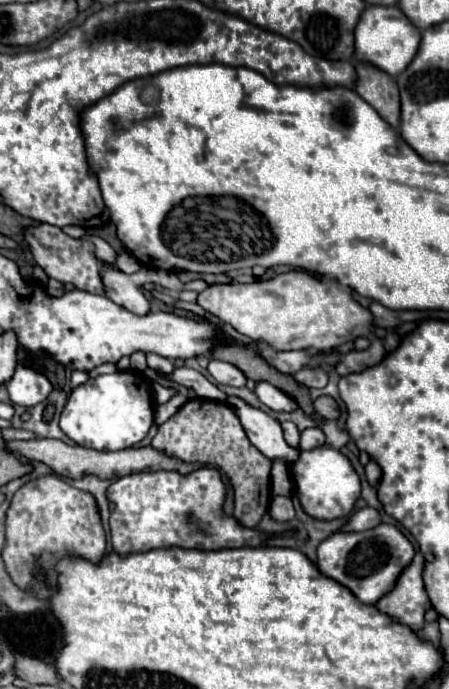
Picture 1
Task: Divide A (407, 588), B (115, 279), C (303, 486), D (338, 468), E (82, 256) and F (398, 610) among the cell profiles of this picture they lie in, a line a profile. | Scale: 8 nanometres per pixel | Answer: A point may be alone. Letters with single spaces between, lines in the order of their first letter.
A F
B
C D
E

